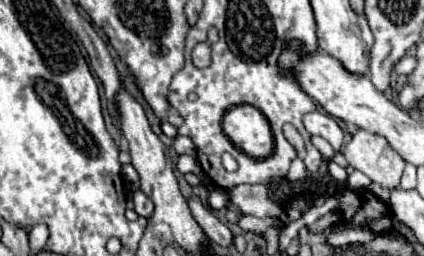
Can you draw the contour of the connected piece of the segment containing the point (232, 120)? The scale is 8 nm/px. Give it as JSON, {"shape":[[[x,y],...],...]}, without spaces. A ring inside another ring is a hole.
{"shape":[[[237,105],[225,113],[223,131],[235,147],[255,159],[273,153],[273,135],[265,115],[253,105]]]}

